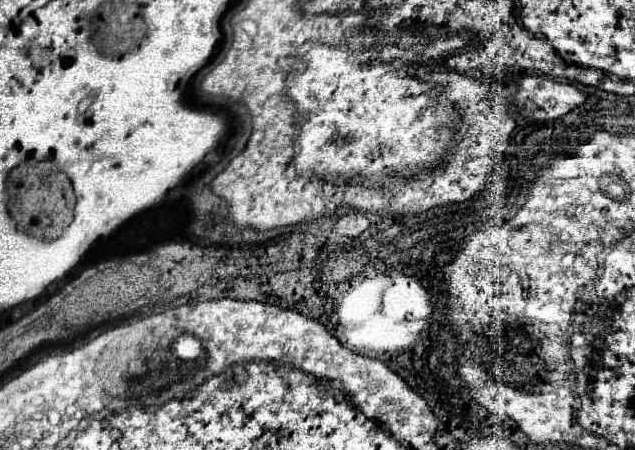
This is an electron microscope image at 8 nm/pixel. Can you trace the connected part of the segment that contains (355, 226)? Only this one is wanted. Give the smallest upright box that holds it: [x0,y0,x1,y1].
[332,212,368,238]

